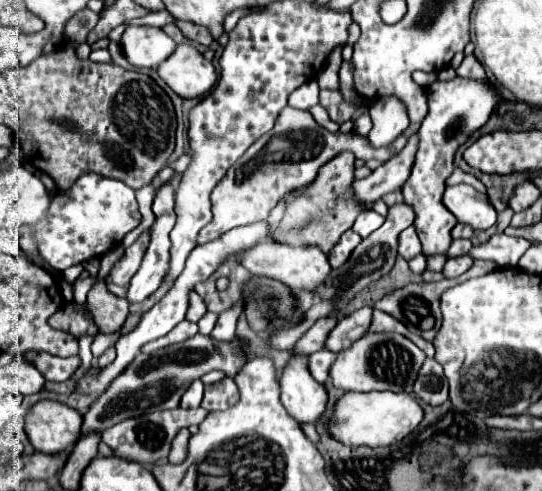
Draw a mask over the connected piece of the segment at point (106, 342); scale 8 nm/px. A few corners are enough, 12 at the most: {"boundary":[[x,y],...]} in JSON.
{"boundary":[[121,330],[113,334],[98,332],[91,344],[93,358],[115,346]]}

